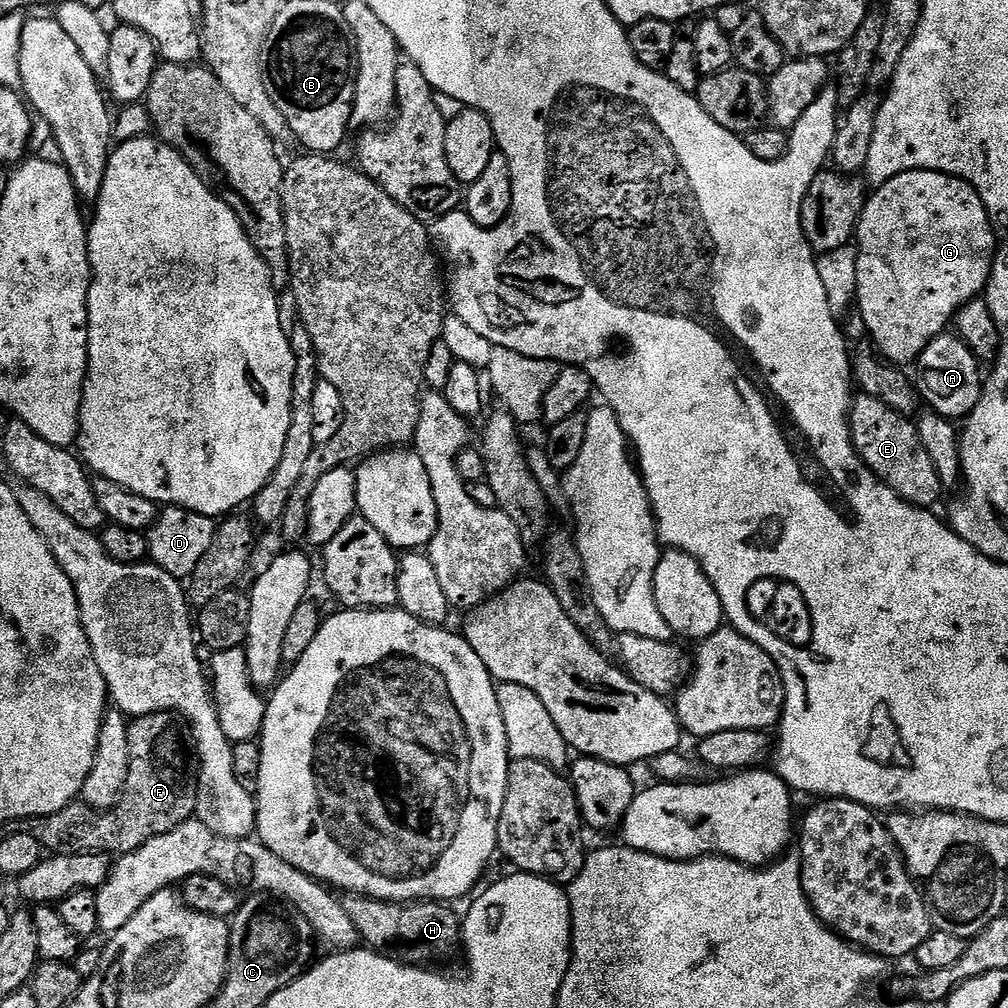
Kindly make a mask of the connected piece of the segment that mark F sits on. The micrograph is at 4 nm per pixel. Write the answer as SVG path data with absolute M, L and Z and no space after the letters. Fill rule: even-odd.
M170 712L135 717L128 726L130 766L124 783L124 795L107 810L73 802L49 816L32 817L30 831L34 838L38 838L41 849L54 856L94 852L119 858L127 852L138 850L150 842L150 838L170 834L170 830L193 819L196 815L197 777L184 773L188 752L190 756L190 740L182 724L180 729L179 723L181 721Z

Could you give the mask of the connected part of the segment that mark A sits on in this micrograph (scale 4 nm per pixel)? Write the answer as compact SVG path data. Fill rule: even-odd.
M945 334L933 338L926 346L926 350L922 350L918 367L920 380L924 383L924 388L919 389L920 399L931 411L939 416L946 416L953 422L963 421L972 413L980 397L982 364L959 336Z

